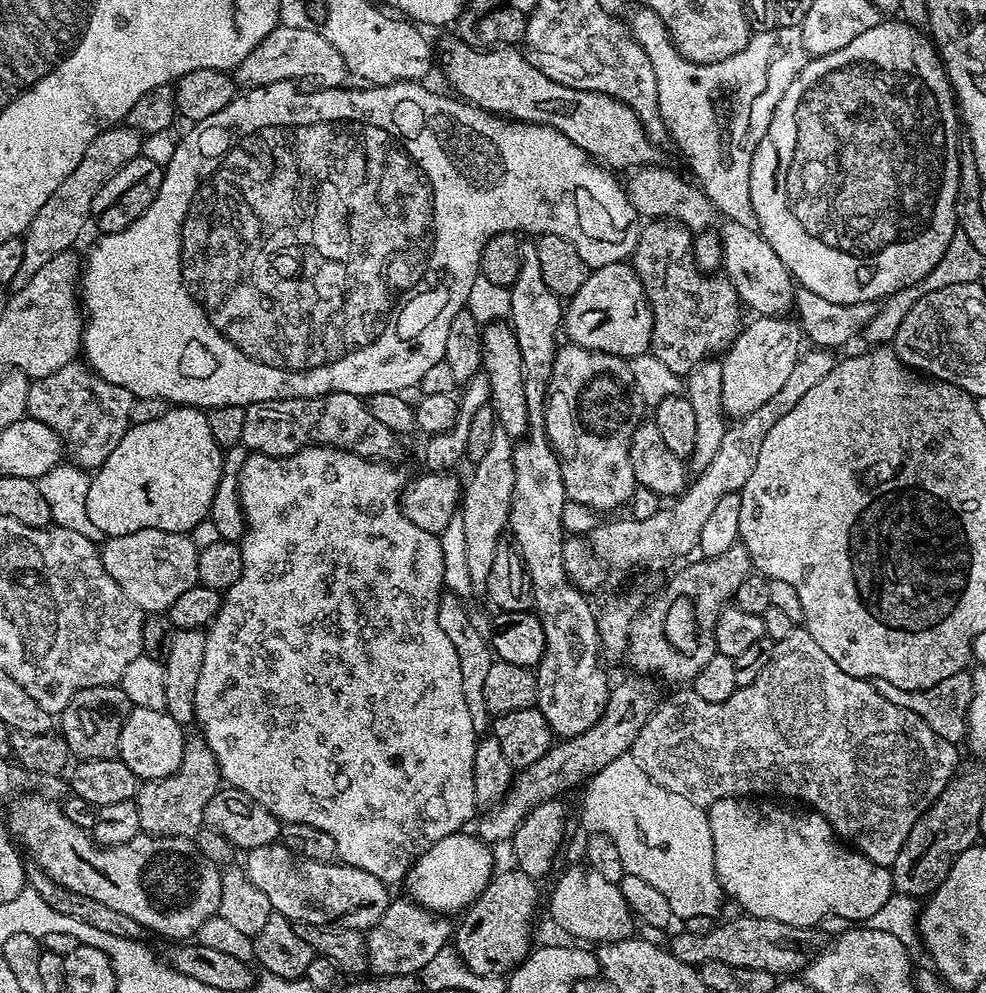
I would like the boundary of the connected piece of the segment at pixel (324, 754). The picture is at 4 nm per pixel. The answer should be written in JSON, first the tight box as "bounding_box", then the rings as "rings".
{"bounding_box":[194,444,478,886],"rings":[[[314,444],[311,448],[303,448],[289,456],[267,456],[261,452],[254,452],[246,456],[245,464],[241,466],[240,472],[240,504],[244,511],[246,529],[239,541],[242,550],[242,578],[238,578],[238,582],[234,582],[234,586],[230,586],[223,593],[220,610],[204,632],[206,654],[202,658],[202,671],[198,674],[198,690],[194,694],[195,723],[197,725],[200,723],[204,727],[202,729],[204,741],[210,746],[210,750],[218,762],[220,779],[227,787],[242,790],[242,794],[250,794],[250,798],[254,798],[254,802],[266,806],[266,810],[270,810],[270,814],[277,816],[284,824],[305,824],[314,826],[318,830],[326,830],[326,834],[330,834],[330,838],[334,838],[339,863],[349,864],[358,870],[366,870],[366,874],[374,874],[374,878],[378,878],[383,884],[389,886],[399,885],[407,876],[408,871],[412,869],[412,863],[423,852],[430,850],[430,846],[434,846],[434,842],[442,842],[442,838],[471,825],[477,815],[476,807],[478,807],[478,801],[474,794],[474,750],[478,733],[474,730],[470,709],[466,707],[466,694],[462,694],[462,669],[458,666],[458,650],[454,650],[450,638],[446,638],[442,626],[438,626],[438,606],[440,597],[445,591],[440,537],[434,532],[418,530],[418,526],[414,526],[414,522],[410,522],[410,518],[404,516],[402,493],[406,487],[406,476],[392,467],[396,466],[379,460],[367,460],[341,448],[329,448],[326,444]]]}

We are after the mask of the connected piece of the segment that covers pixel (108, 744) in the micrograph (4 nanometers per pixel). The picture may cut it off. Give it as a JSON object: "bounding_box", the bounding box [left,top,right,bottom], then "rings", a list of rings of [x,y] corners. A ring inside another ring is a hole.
{"bounding_box":[58,684,133,761],"rings":[[[114,684],[78,690],[58,716],[58,728],[68,744],[69,753],[77,761],[116,756],[120,751],[122,726],[133,707],[126,694]]]}

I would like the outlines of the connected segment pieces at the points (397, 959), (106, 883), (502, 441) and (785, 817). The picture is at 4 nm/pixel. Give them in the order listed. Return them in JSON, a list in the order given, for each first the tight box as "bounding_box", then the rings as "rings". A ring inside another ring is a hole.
[{"bounding_box":[366,899,454,977],"rings":[[[393,899],[386,914],[378,918],[374,927],[366,933],[368,941],[368,966],[377,977],[415,977],[424,967],[434,965],[434,954],[450,944],[454,936],[454,924],[447,915],[432,912],[413,900]],[[376,971],[376,972],[375,972]]]},{"bounding_box":[6,794,222,942],"rings":[[[28,794],[17,795],[15,799],[7,805],[7,807],[9,806],[8,817],[6,817],[8,832],[12,835],[13,841],[15,841],[27,855],[28,852],[32,855],[32,860],[36,863],[33,865],[35,865],[39,871],[45,872],[54,882],[66,886],[66,890],[77,892],[86,898],[90,898],[94,902],[102,902],[102,906],[110,906],[114,910],[119,910],[122,914],[127,914],[129,918],[134,918],[149,933],[157,932],[158,935],[165,936],[168,942],[184,942],[189,938],[195,937],[197,930],[202,926],[202,922],[206,922],[210,917],[219,913],[220,899],[222,898],[222,868],[221,865],[210,862],[210,858],[205,858],[205,856],[202,855],[202,850],[198,850],[195,839],[186,836],[150,836],[141,834],[130,838],[130,842],[126,842],[122,846],[106,848],[102,844],[97,844],[96,841],[92,839],[89,829],[76,826],[74,822],[70,822],[70,818],[66,816],[63,807],[61,807],[57,801],[47,800],[35,794],[29,794],[29,796],[24,795]]]},{"bounding_box":[458,427,514,594],"rings":[[[497,427],[494,430],[494,438],[486,450],[486,455],[481,460],[475,461],[472,472],[472,481],[466,484],[462,492],[462,503],[458,509],[458,515],[463,523],[463,536],[466,538],[466,565],[467,573],[472,583],[472,592],[478,594],[487,593],[490,569],[494,567],[494,553],[498,551],[498,542],[505,535],[508,528],[508,515],[512,505],[514,494],[514,462],[512,461],[512,450],[514,447],[513,437],[506,434],[506,430]]]},{"bounding_box":[707,796,894,928],"rings":[[[727,796],[718,802],[714,802],[707,808],[708,822],[710,824],[710,834],[714,838],[714,866],[716,867],[716,877],[724,890],[727,899],[738,902],[738,906],[749,916],[757,916],[758,918],[770,918],[778,922],[786,922],[786,926],[794,926],[795,928],[816,928],[820,926],[827,916],[837,916],[840,920],[852,920],[848,922],[868,922],[874,914],[878,914],[878,910],[882,910],[882,906],[888,900],[893,899],[894,889],[892,886],[891,871],[885,865],[870,862],[870,858],[866,858],[861,852],[849,846],[845,841],[841,840],[836,832],[830,826],[830,822],[826,822],[826,818],[820,812],[811,810],[800,810],[804,812],[791,812],[788,808],[783,808],[783,803],[773,802],[768,798],[741,798],[739,796]]]}]

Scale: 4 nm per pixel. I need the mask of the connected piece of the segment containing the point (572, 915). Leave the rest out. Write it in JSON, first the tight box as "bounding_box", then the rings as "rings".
{"bounding_box":[548,867,634,946],"rings":[[[583,867],[568,868],[557,878],[552,888],[552,897],[548,900],[548,912],[553,922],[566,935],[573,936],[576,939],[573,941],[587,942],[592,946],[629,939],[633,935],[634,913],[628,907],[626,898],[622,898],[620,885],[602,878],[602,874],[594,867]]]}

